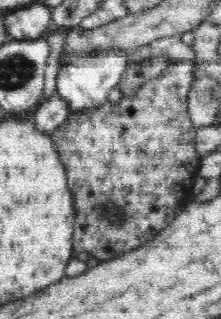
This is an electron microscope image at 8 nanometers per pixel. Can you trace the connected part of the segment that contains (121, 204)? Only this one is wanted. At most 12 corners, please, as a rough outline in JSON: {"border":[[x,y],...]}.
{"border":[[196,61],[52,131],[76,253],[150,241],[192,194]]}

